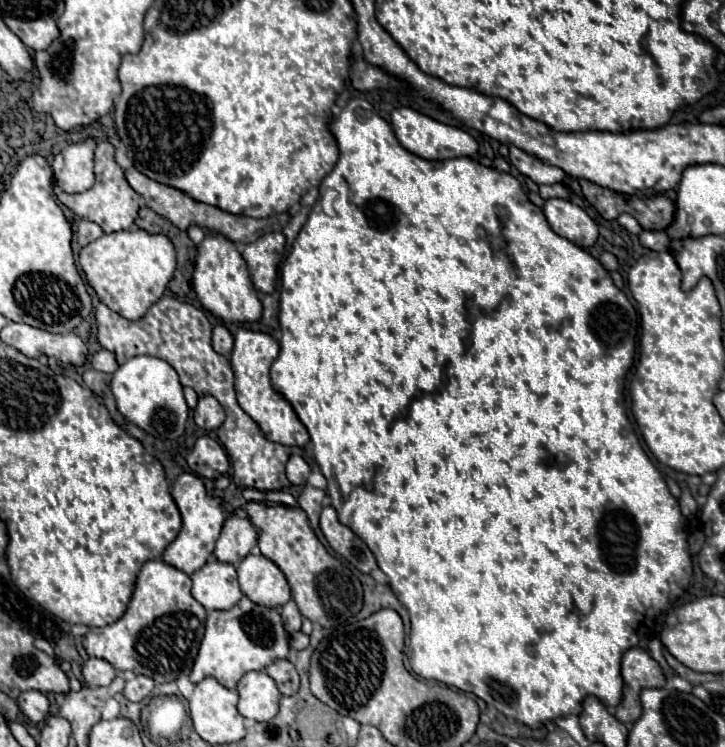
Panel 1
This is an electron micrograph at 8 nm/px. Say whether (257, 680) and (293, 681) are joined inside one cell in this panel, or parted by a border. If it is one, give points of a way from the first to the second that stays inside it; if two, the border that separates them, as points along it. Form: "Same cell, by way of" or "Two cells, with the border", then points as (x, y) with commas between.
Two cells, with the border (265, 670), (266, 673), (268, 673), (268, 675), (270, 675), (270, 677), (272, 677), (274, 681), (276, 681), (276, 685), (280, 690), (281, 696)

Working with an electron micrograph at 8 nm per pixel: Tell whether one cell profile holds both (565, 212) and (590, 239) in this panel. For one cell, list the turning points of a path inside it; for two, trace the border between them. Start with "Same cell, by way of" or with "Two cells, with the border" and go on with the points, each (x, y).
Same cell, by way of (586, 219)

